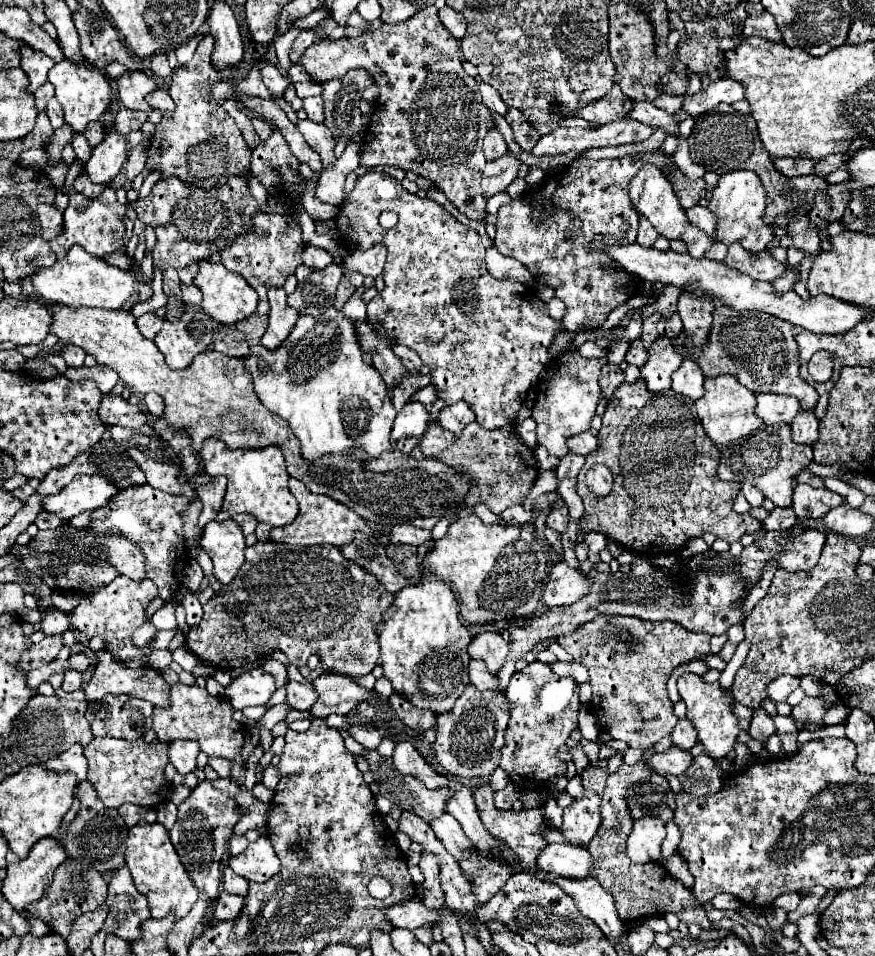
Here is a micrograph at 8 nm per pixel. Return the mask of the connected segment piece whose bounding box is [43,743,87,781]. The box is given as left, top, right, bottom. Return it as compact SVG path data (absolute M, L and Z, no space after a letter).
M75 743L69 751L61 753L55 759L49 759L47 763L43 763L47 769L55 771L55 773L75 773L79 781L87 779L87 759L83 755L83 747L79 743Z

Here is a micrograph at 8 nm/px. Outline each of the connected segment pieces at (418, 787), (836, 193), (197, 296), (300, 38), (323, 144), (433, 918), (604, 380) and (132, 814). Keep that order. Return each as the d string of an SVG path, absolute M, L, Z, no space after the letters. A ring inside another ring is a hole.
M365 751L365 759L367 759L367 763L369 763L369 769L375 773L373 779L381 785L381 787L379 787L379 793L381 793L383 797L391 799L391 803L399 805L399 807L405 809L405 811L411 811L411 813L419 815L425 823L431 823L437 815L445 813L447 801L449 801L451 795L453 795L451 789L441 787L441 789L435 789L435 791L431 791L431 789L427 791L427 787L425 787L419 779L415 779L415 777L407 777L407 775L399 775L399 773L395 771L395 767L393 767L391 757L383 759L377 751ZM377 773L379 773L379 775L377 775Z
M849 183L829 185L827 195L831 199L831 215L827 215L827 223L833 223L843 217L843 211L851 199L851 187L849 187Z
M181 285L181 295L187 301L187 305L199 305L201 303L201 291L195 285Z
M301 31L301 33L297 35L297 39L293 41L293 49L291 49L291 61L293 61L293 63L297 63L297 61L301 59L303 51L305 51L307 47L311 47L315 41L319 41L319 39L325 39L325 37L327 37L325 33L315 33L315 31Z
M311 119L299 121L297 127L299 127L299 131L303 131L305 141L309 143L309 147L311 147L315 153L319 153L319 157L321 157L321 161L323 161L323 169L332 165L336 160L336 156L334 154L335 141L333 141L333 137L331 137L331 131L329 131L325 125L315 123L315 121L311 121Z
M419 899L391 905L391 907L387 907L385 915L393 927L401 927L401 929L409 929L409 931L415 931L417 927L423 927L423 925L439 923L439 913L427 909Z
M605 365L603 367L599 387L601 387L601 395L603 395L605 403L609 403L609 399L613 397L617 387L623 383L623 379L625 379L625 375L623 375L623 371L619 371L619 365Z
M127 803L127 805L119 807L117 811L119 811L119 815L125 819L125 825L127 825L127 827L133 827L133 825L139 823L139 821L155 823L155 819L157 819L155 809L151 809L151 807L139 807L139 805Z

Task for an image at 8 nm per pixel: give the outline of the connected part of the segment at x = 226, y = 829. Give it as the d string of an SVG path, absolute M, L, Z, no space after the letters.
M231 777L217 779L217 781L201 781L191 791L191 795L179 805L177 821L175 821L173 829L169 831L171 843L173 843L181 863L185 865L187 873L191 875L195 887L201 893L205 893L205 897L207 897L207 909L205 909L205 915L201 921L205 927L211 927L211 923L215 923L213 901L219 899L219 887L221 887L221 869L219 867L221 867L221 859L227 851L227 841L233 833L233 827L239 821L237 803L235 803L237 791L239 791L239 785Z

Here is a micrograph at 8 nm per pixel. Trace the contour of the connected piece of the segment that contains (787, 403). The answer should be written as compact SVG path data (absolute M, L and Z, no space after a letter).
M765 393L765 395L757 395L755 415L759 415L759 419L763 419L765 425L779 425L779 423L791 425L799 409L801 405L795 397Z

